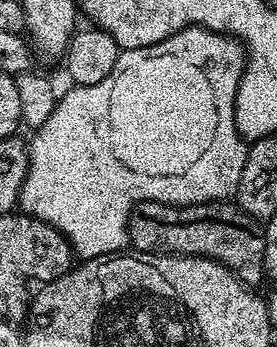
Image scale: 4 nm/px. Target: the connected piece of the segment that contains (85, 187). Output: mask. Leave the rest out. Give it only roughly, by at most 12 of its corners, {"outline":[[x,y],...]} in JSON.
{"outline":[[236,39],[118,51],[27,144],[20,211],[81,258],[237,191]]}

